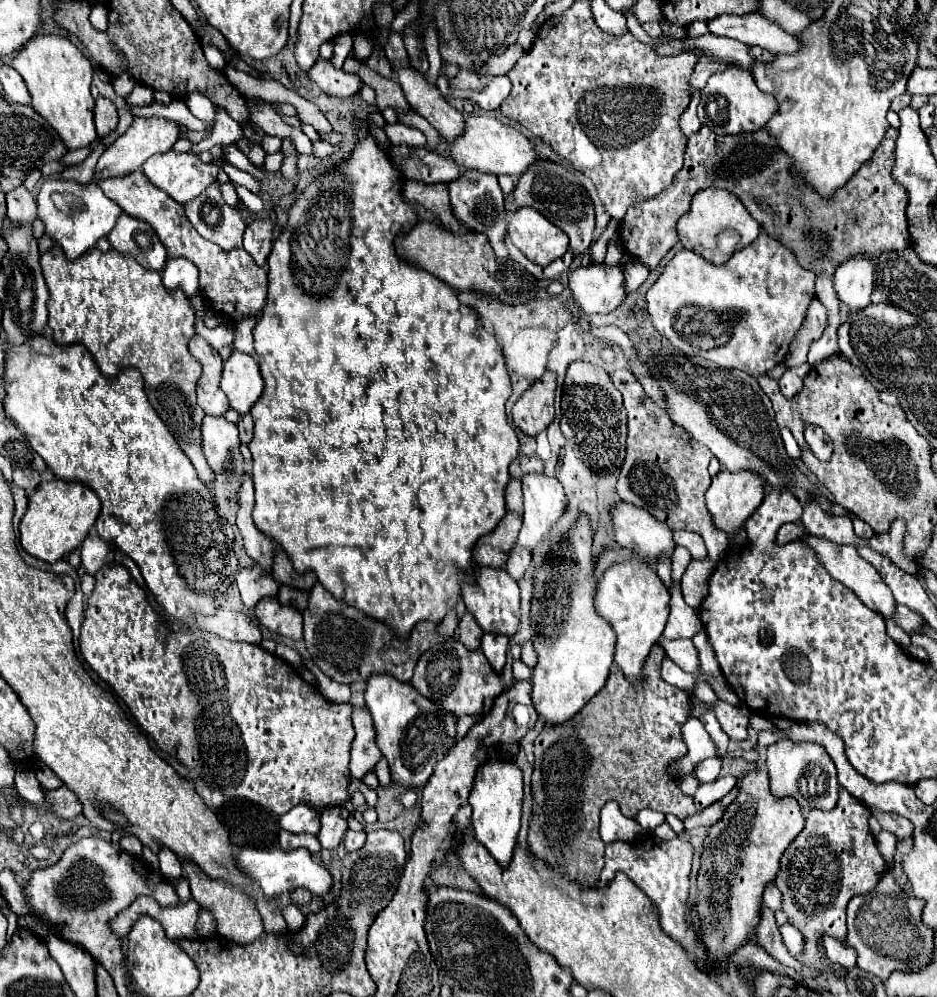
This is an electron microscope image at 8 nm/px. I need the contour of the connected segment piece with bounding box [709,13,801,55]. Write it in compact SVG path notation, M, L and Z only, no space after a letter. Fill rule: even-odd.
M753 13L747 17L717 17L709 21L709 31L719 37L729 37L743 41L747 45L763 47L771 53L797 53L801 49L801 39L793 33L781 29L775 21L765 15Z

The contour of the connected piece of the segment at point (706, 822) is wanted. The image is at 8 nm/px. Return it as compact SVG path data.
M733 789L731 793L727 793L723 799L719 799L717 803L713 803L713 805L709 805L707 809L703 809L703 811L699 811L699 813L695 813L695 815L691 815L691 817L687 817L685 821L683 821L683 825L685 825L685 829L695 829L695 827L711 827L711 825L715 825L721 817L723 817L723 813L725 813L725 809L733 803L733 799L737 797L737 789Z

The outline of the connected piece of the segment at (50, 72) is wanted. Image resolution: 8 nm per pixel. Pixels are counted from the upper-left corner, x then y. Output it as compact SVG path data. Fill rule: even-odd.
M39 35L33 37L11 63L23 77L29 93L31 107L59 133L69 151L91 145L97 139L93 123L95 99L91 97L91 61L65 37Z

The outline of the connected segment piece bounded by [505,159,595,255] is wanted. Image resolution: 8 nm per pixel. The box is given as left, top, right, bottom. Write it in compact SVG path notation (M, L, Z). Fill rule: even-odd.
M537 159L535 165L531 165L519 177L519 183L515 185L513 193L507 195L507 213L515 213L523 205L529 205L527 201L537 201L537 211L569 235L569 249L573 255L583 255L589 249L595 227L595 211L592 200L583 185L577 181L577 175L573 171L549 159Z

